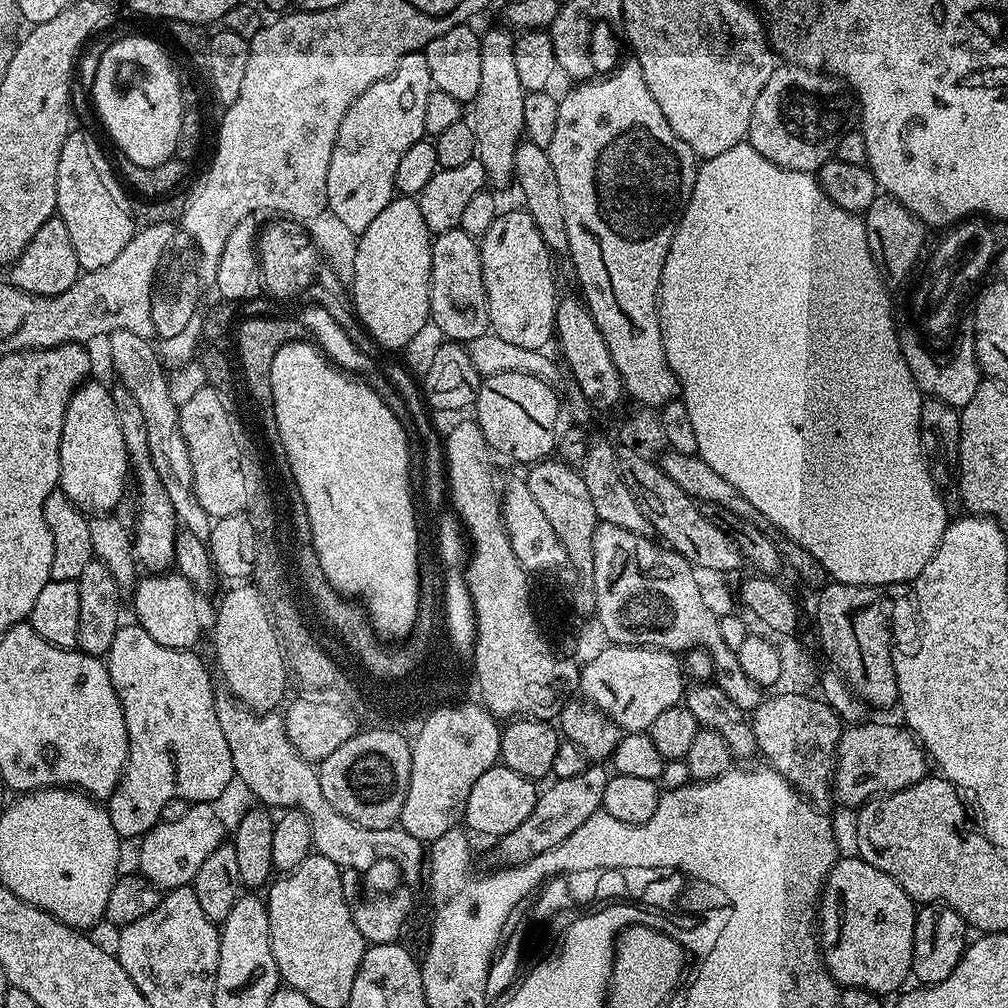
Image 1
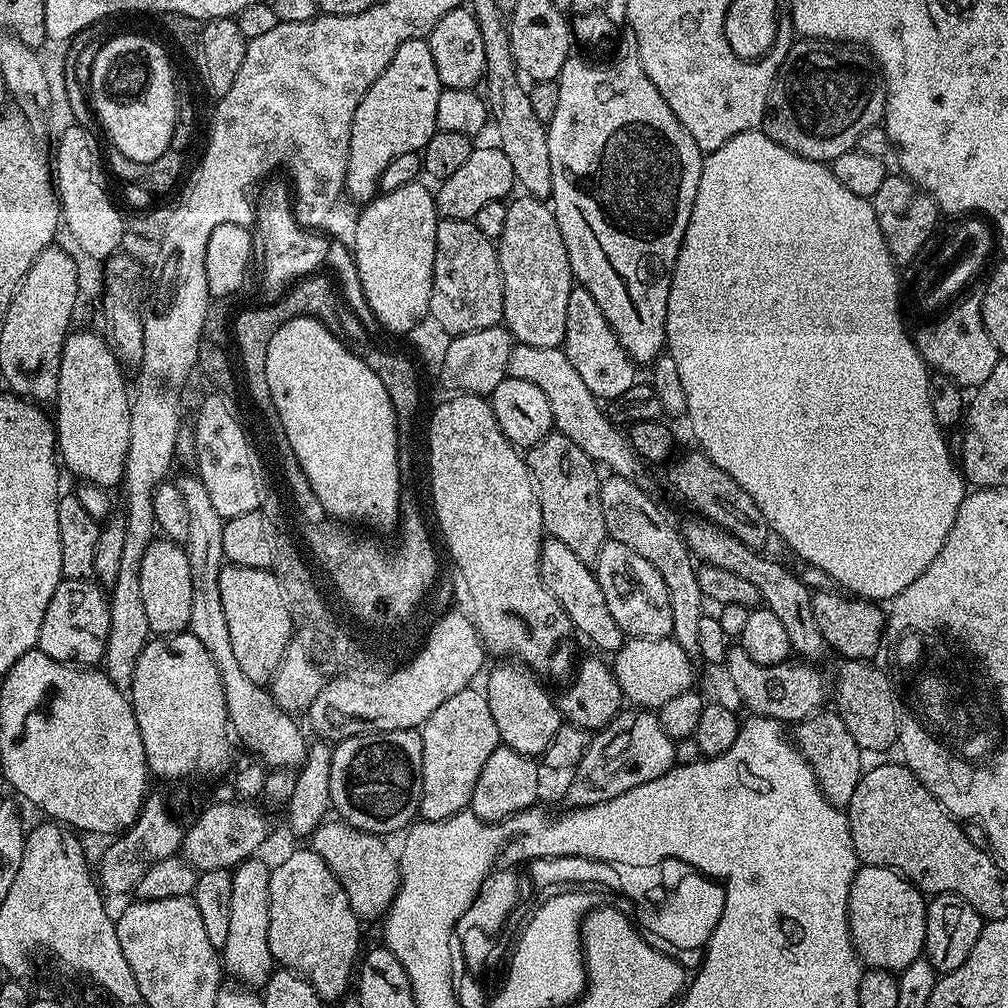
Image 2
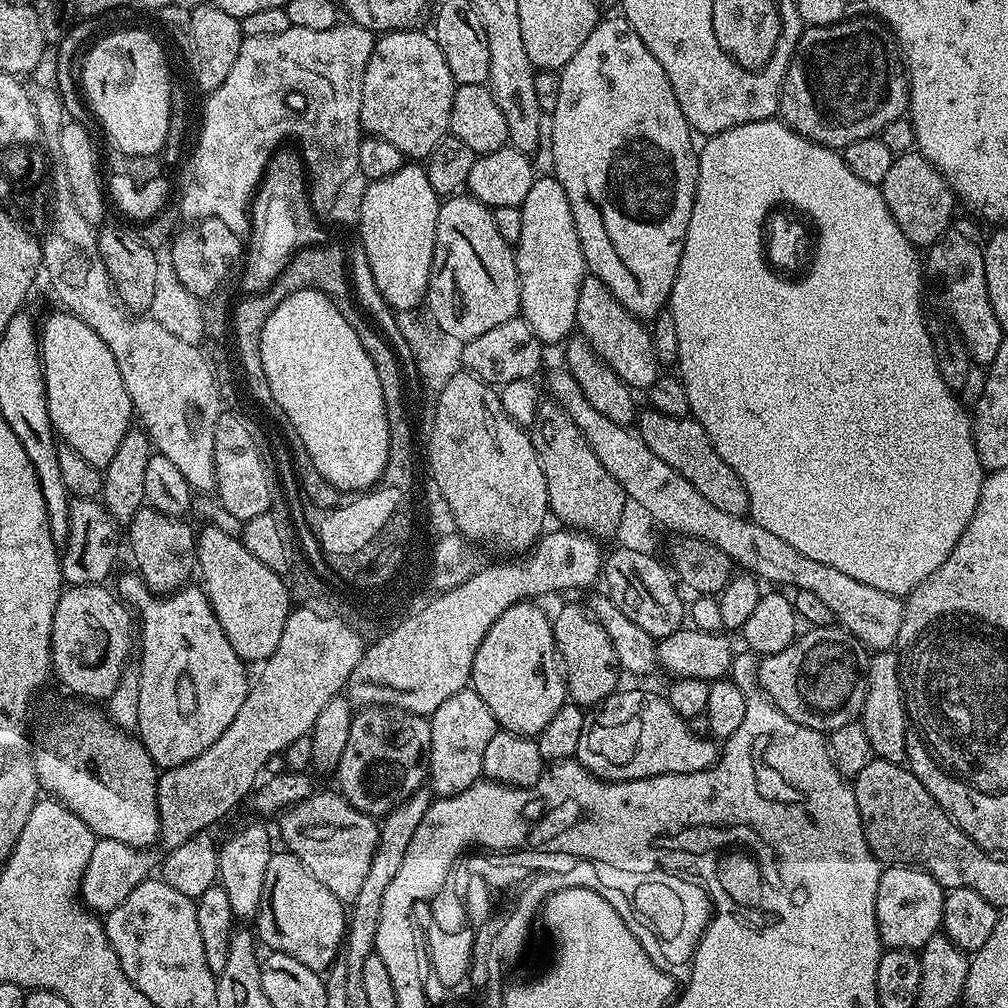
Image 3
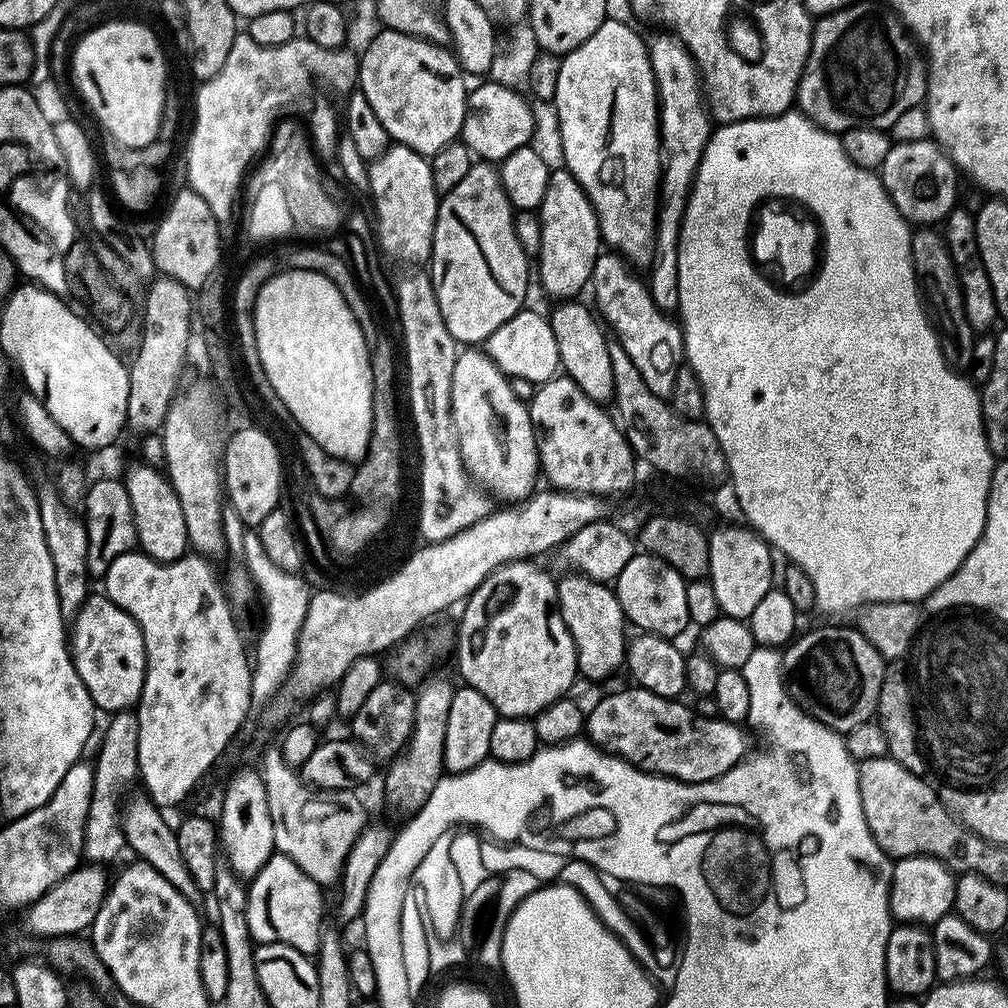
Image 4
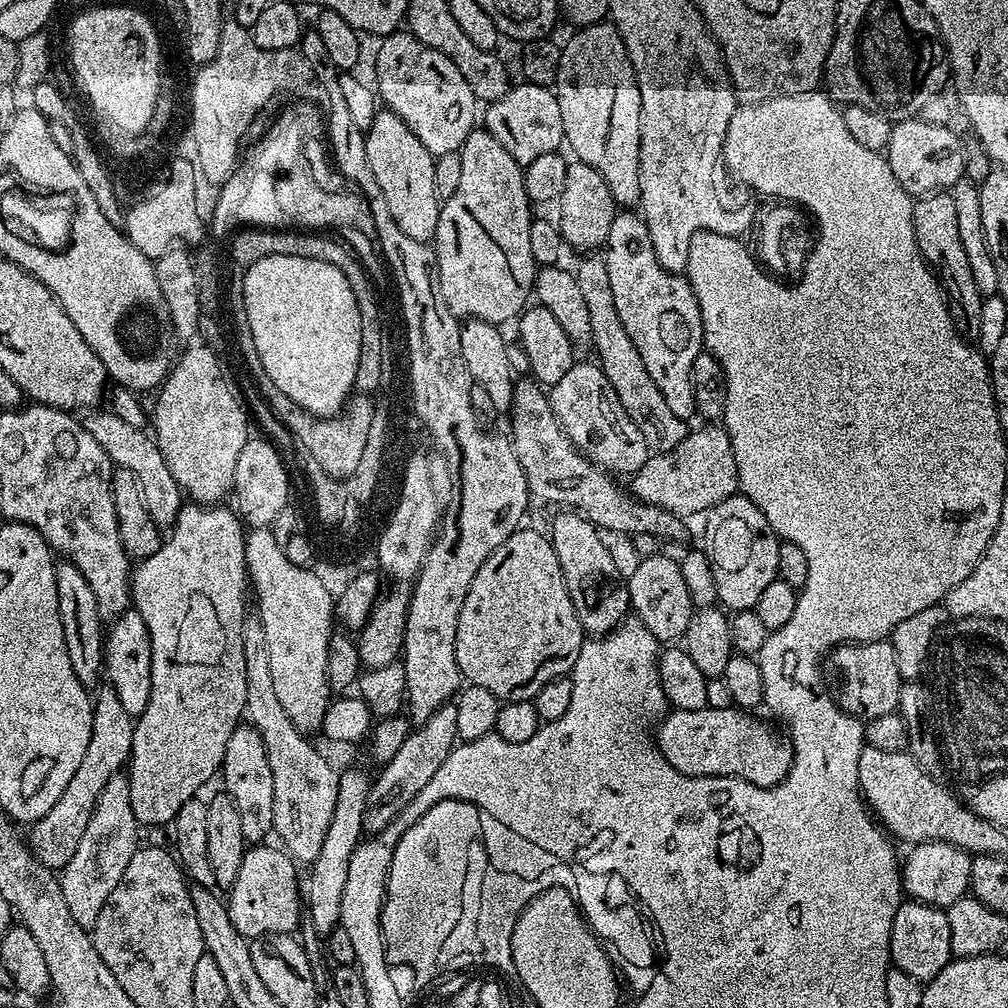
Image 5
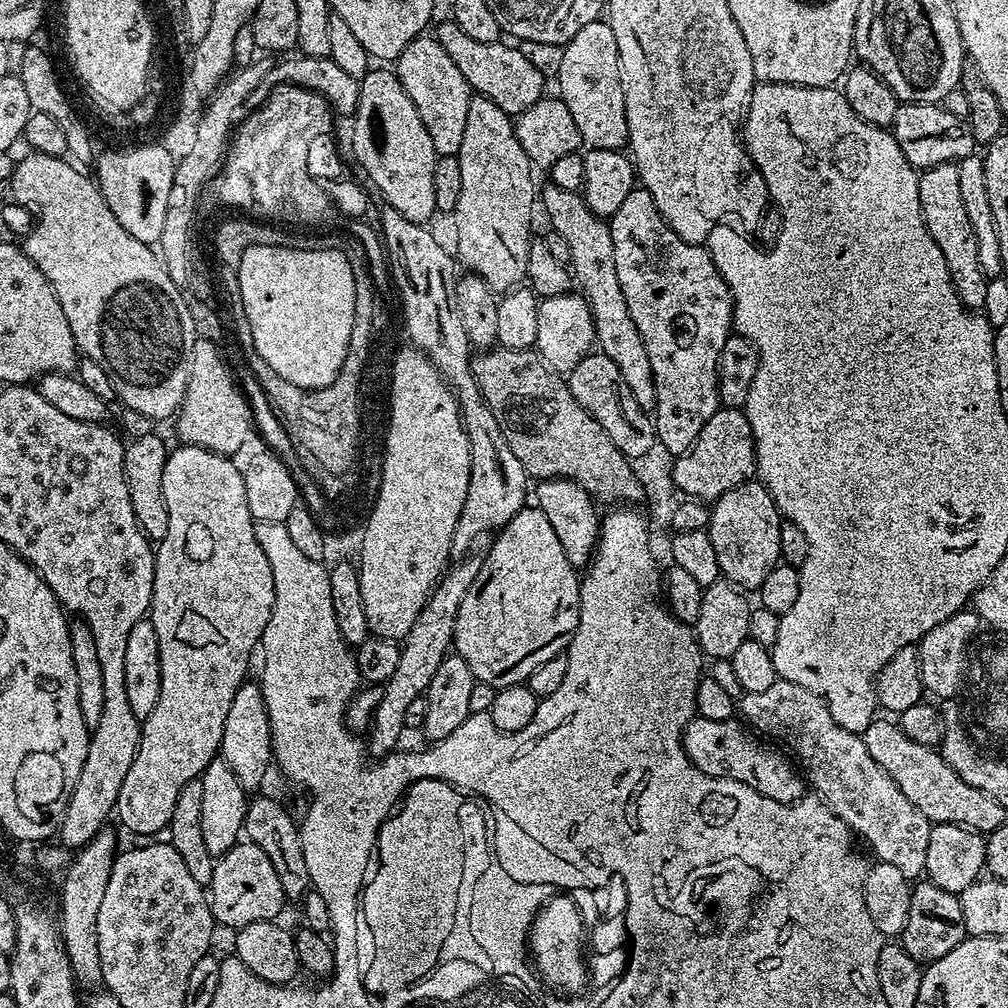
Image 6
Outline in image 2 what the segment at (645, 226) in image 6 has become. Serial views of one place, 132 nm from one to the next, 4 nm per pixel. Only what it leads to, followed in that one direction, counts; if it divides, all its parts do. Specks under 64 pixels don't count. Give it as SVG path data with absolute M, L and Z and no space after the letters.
M573 286L570 290L570 299L566 305L566 334L562 345L566 358L574 366L576 373L582 378L582 382L601 402L617 400L630 386L638 383L638 366L626 354L622 342L618 342L618 334L606 322L606 314L594 302L590 290Z

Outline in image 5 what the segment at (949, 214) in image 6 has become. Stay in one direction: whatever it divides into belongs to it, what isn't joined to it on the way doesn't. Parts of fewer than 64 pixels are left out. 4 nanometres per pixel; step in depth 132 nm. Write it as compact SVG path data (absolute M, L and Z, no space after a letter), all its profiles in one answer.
M947 191L919 197L912 205L912 221L918 250L944 289L944 298L948 302L956 333L969 342L975 341L980 334L978 322L982 318L984 297L980 295L978 286L974 286L974 273L970 270L966 249L962 247L962 238L958 235L958 210L954 206L954 198Z

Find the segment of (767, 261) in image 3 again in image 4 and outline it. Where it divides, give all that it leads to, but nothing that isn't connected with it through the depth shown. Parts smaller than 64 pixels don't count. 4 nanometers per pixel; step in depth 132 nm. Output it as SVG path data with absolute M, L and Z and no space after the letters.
M764 192L748 208L748 220L744 220L744 256L748 256L746 270L756 272L776 296L788 296L788 300L808 296L828 268L828 228L824 228L824 216L804 196Z

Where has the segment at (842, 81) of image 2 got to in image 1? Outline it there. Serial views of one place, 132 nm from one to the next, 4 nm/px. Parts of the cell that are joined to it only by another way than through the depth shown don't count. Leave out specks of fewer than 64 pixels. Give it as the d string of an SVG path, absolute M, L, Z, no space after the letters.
M780 62L777 63L774 74L766 78L766 86L762 86L762 94L758 94L758 99L754 102L754 114L750 114L746 143L754 146L762 158L770 158L770 162L786 170L816 174L824 163L835 157L841 136L849 126L857 123L857 112L855 95L843 80L815 68Z

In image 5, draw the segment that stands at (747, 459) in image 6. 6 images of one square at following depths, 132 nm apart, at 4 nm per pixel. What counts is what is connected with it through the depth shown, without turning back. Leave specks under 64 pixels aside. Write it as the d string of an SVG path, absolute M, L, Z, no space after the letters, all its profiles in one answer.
M716 422L700 427L704 428L689 431L688 437L678 442L674 450L649 455L648 461L631 473L630 491L637 500L689 518L699 512L706 514L718 502L737 495L740 483L730 434Z

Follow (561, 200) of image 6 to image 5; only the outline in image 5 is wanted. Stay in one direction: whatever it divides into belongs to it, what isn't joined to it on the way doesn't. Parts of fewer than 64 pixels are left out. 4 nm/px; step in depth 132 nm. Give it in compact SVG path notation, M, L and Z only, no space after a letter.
M588 254L574 267L574 275L578 287L582 289L582 298L586 298L586 311L590 314L590 344L596 347L595 359L600 369L610 378L610 386L614 386L614 394L618 394L618 402L630 414L634 426L642 430L642 438L646 438L646 446L653 453L669 452L688 437L689 421L678 418L678 414L666 406L666 398L662 398L662 390L654 386L654 378L646 371L646 365L638 355L634 342L630 342L630 334L626 334L626 326L622 326L622 318L618 318L618 309L614 306L614 294L610 291L610 278L606 271L603 255Z

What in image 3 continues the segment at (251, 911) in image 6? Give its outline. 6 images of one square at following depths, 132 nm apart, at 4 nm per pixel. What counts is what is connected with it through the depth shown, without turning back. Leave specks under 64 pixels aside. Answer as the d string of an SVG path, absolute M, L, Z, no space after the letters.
M287 850L273 851L270 863L266 865L266 882L262 882L262 902L260 911L254 921L254 932L265 949L282 954L290 954L302 962L302 966L310 966L310 970L323 973L334 962L334 958L341 955L346 931L346 908L292 852Z

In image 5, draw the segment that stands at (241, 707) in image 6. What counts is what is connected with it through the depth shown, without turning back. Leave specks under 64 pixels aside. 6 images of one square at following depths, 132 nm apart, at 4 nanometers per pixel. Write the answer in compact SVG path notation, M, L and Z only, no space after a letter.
M241 722L234 730L234 734L230 734L230 742L226 742L223 776L223 791L238 809L238 819L242 821L245 841L263 841L267 837L264 835L273 831L274 774L270 774L270 758L266 758L266 746L262 742L262 734L258 734L258 730L247 722Z

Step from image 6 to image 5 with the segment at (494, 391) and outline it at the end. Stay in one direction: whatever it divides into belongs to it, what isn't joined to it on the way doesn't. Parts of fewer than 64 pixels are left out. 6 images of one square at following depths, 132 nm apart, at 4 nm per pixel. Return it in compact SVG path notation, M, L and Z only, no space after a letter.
M520 378L515 381L514 391L512 393L512 407L510 409L510 417L512 416L512 436L510 435L510 443L512 445L512 452L518 458L518 462L522 466L522 474L526 474L526 482L528 483L529 493L533 497L536 496L540 500L549 500L552 504L560 504L556 506L563 506L568 510L575 510L580 513L580 515L584 516L591 522L596 525L597 528L603 530L605 533L608 532L629 532L629 537L636 537L639 532L642 534L654 534L657 538L662 542L668 542L668 540L680 540L684 536L684 524L685 521L681 519L681 517L676 516L670 510L662 510L658 506L654 506L653 504L647 504L646 502L642 502L641 500L637 500L635 496L632 495L631 491L627 487L620 488L620 484L615 475L610 472L604 471L604 469L599 468L596 464L592 463L592 461L587 460L585 456L583 456L577 448L570 442L570 438L564 433L563 430L560 429L560 424L556 420L556 415L554 414L554 410L550 406L550 402L548 401L548 392L545 391L543 387L539 383L533 382L528 378Z

